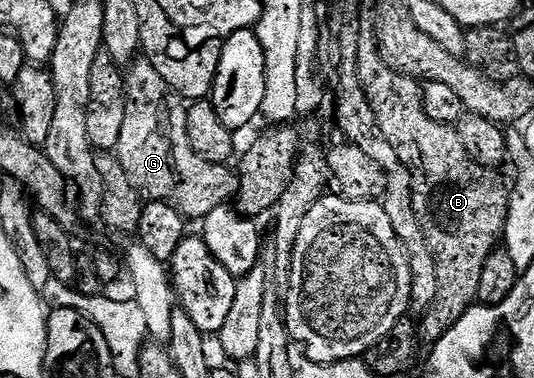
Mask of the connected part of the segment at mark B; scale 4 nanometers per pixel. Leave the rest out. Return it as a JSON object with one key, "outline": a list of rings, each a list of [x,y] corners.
{"outline":[[[361,25],[356,74],[362,80],[370,108],[374,108],[374,116],[378,116],[378,128],[382,128],[382,136],[394,144],[398,160],[410,172],[414,212],[418,216],[418,224],[422,224],[426,244],[430,244],[430,252],[434,252],[434,265],[438,268],[438,296],[434,296],[434,304],[430,304],[428,311],[419,319],[418,334],[425,343],[435,344],[439,338],[446,336],[446,332],[450,332],[450,328],[454,328],[454,324],[458,324],[458,320],[462,320],[462,316],[476,302],[482,268],[486,268],[486,260],[498,249],[504,237],[510,186],[500,179],[499,169],[470,160],[470,152],[462,148],[462,140],[458,140],[455,126],[438,124],[426,116],[421,83],[415,78],[394,72],[394,68],[386,68],[380,55],[380,45],[376,43],[375,25]]]}

